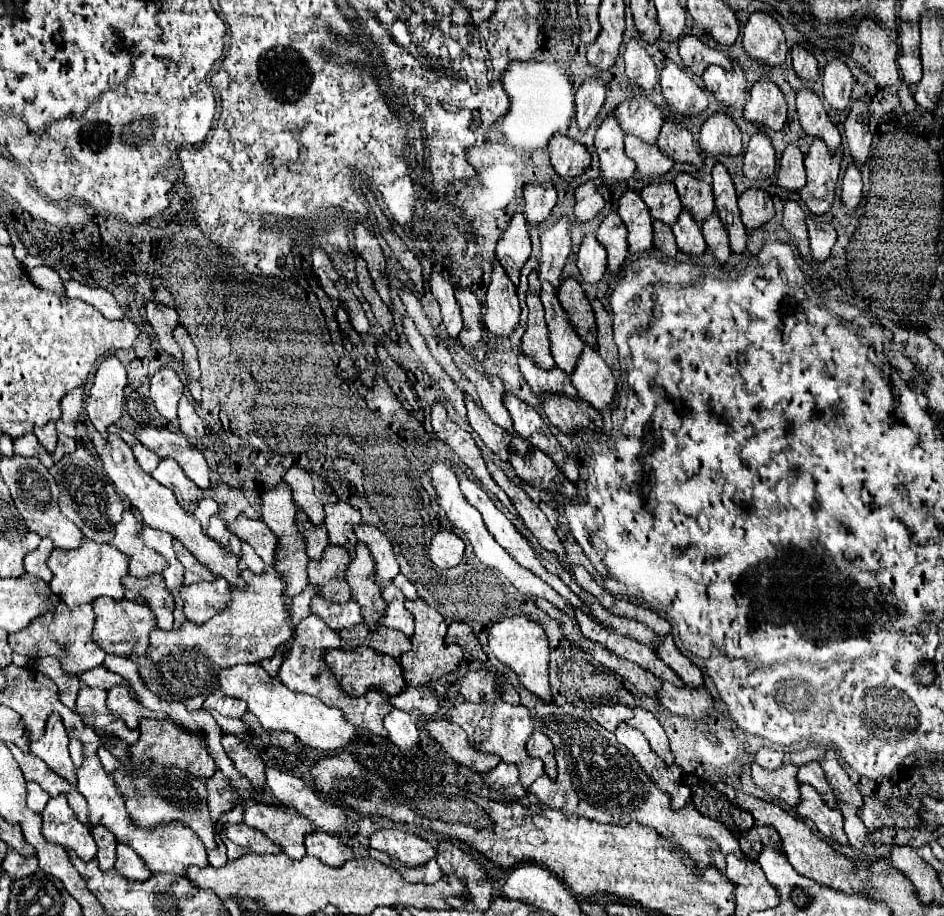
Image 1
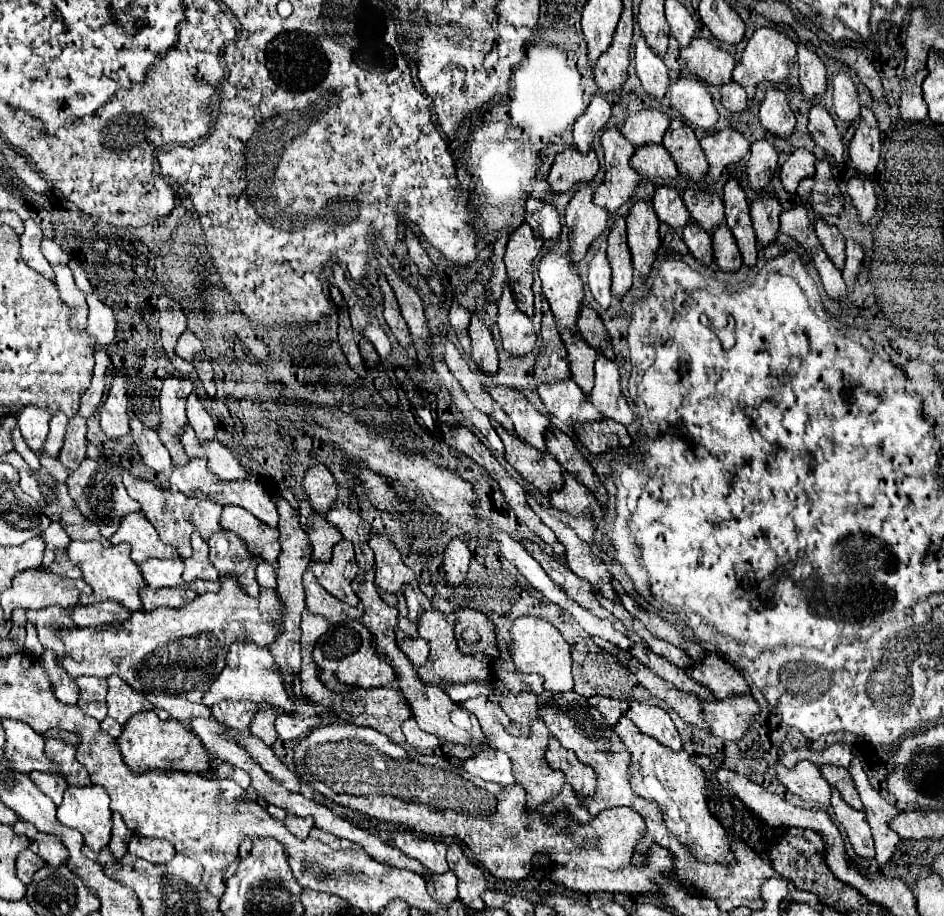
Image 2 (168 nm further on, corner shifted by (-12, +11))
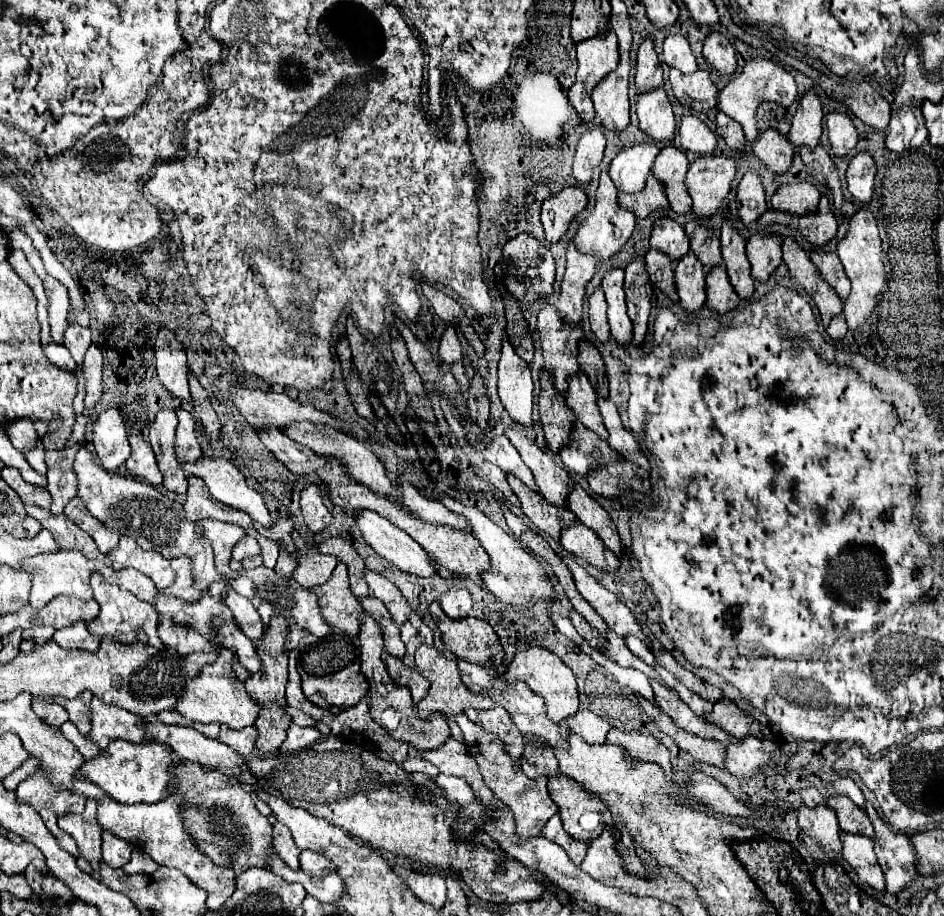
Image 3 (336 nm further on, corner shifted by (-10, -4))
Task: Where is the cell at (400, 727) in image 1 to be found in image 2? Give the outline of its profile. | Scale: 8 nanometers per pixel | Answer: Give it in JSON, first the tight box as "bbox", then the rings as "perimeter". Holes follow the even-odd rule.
{"bbox":[402,718,440,750],"perimeter":[[[410,718],[402,724],[402,730],[404,730],[404,736],[406,736],[406,744],[416,748],[416,750],[428,750],[428,748],[438,748],[440,744],[440,738],[438,736],[432,736],[432,734],[426,734],[418,728],[416,720]]]}

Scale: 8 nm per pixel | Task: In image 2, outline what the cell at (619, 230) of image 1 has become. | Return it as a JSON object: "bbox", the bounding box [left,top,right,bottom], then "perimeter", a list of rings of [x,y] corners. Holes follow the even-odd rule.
{"bbox":[606,218,632,302],"perimeter":[[[618,218],[610,236],[608,236],[608,250],[606,250],[610,268],[612,268],[612,294],[620,302],[632,288],[632,256],[626,242],[626,220]]]}

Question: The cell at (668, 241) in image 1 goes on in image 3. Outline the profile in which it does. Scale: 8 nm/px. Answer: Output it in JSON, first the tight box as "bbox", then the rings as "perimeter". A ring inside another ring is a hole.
{"bbox":[644,247,678,301],"perimeter":[[[654,247],[648,249],[644,261],[646,261],[646,269],[650,273],[652,285],[662,289],[672,301],[678,301],[678,293],[676,293],[676,285],[674,285],[674,261]]]}

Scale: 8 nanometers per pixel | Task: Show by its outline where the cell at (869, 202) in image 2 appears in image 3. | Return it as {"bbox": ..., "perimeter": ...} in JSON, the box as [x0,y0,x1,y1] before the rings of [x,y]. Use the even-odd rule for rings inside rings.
{"bbox":[838,209,884,329],"perimeter":[[[858,209],[854,217],[850,217],[850,229],[846,237],[838,243],[838,257],[846,269],[848,279],[852,281],[852,291],[844,301],[844,317],[848,327],[858,329],[872,313],[876,305],[876,295],[880,295],[884,285],[884,267],[882,267],[882,245],[880,245],[878,225],[874,215],[868,209]]]}

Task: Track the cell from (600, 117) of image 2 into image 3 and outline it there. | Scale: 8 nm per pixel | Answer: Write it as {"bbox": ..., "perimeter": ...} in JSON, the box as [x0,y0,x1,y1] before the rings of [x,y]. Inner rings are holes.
{"bbox":[574,127,606,183],"perimeter":[[[590,127],[576,145],[574,155],[574,177],[578,183],[588,183],[592,179],[594,167],[600,165],[606,147],[606,137],[600,127]]]}

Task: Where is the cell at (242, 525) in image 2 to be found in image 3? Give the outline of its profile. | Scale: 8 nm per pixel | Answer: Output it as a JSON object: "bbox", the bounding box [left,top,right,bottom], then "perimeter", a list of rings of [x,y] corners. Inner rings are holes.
{"bbox":[198,519,246,579],"perimeter":[[[202,519],[198,521],[198,533],[202,533],[206,539],[210,539],[214,547],[214,559],[216,559],[216,571],[220,575],[230,575],[230,579],[236,579],[238,573],[230,569],[232,549],[236,543],[240,543],[246,537],[246,531],[242,527],[226,525],[222,521],[214,519]]]}

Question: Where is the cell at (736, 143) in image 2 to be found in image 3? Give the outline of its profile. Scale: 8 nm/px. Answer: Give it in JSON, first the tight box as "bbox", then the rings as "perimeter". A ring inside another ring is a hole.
{"bbox":[686,155,736,215],"perimeter":[[[700,155],[690,163],[686,175],[686,187],[694,201],[692,209],[702,215],[714,215],[722,199],[730,191],[730,183],[736,175],[736,161],[724,155]]]}

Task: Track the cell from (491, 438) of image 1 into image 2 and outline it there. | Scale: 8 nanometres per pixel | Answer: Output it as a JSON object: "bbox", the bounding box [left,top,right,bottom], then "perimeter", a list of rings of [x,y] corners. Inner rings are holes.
{"bbox":[492,422,564,496],"perimeter":[[[492,422],[492,426],[504,442],[506,460],[514,466],[514,470],[524,480],[528,480],[532,486],[536,486],[542,496],[548,496],[554,490],[560,490],[564,486],[562,468],[560,468],[560,464],[556,464],[556,460],[552,460],[552,456],[548,452],[544,452],[544,456],[540,456],[540,452],[536,452],[536,448],[528,448],[528,444],[524,444],[520,438],[512,436],[500,424]]]}

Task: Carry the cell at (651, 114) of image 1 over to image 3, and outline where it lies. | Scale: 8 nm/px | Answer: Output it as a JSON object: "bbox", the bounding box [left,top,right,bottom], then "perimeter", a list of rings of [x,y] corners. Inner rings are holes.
{"bbox":[610,143,658,191],"perimeter":[[[638,143],[622,149],[610,163],[610,177],[618,191],[640,191],[652,171],[658,151],[654,143]]]}

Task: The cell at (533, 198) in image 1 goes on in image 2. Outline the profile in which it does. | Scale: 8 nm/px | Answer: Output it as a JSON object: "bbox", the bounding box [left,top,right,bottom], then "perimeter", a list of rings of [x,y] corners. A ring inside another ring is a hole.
{"bbox":[526,200,560,240],"perimeter":[[[528,200],[526,202],[526,224],[532,228],[536,238],[558,240],[560,238],[560,218],[552,204]]]}

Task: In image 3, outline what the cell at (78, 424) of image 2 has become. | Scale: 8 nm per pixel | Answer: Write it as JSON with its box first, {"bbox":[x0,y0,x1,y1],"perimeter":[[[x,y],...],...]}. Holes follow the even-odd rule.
{"bbox":[46,441,82,515],"perimeter":[[[82,441],[74,443],[72,447],[66,447],[64,451],[48,451],[46,453],[46,465],[48,465],[48,491],[52,495],[52,507],[50,511],[54,515],[60,515],[66,507],[66,503],[76,497],[78,479],[74,475],[74,455],[82,447]]]}

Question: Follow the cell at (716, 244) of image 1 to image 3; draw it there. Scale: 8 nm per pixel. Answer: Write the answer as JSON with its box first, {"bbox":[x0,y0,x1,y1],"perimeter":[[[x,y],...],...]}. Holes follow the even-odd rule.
{"bbox":[706,263,740,313],"perimeter":[[[722,263],[718,267],[712,267],[708,271],[708,277],[706,277],[706,303],[714,309],[714,311],[720,311],[720,313],[726,313],[730,309],[734,309],[740,301],[740,297],[736,295],[734,287],[730,285],[730,279],[726,275],[726,269],[722,267]]]}

